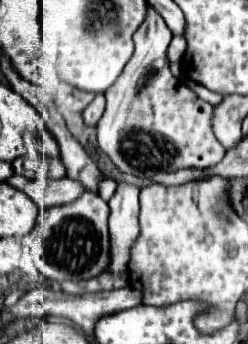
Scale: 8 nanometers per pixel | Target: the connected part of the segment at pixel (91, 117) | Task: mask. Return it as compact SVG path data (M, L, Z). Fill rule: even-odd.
M96 95L94 97L94 101L84 109L84 121L86 121L86 125L92 125L92 127L96 127L96 123L98 123L98 119L102 117L102 113L104 113L104 95Z

